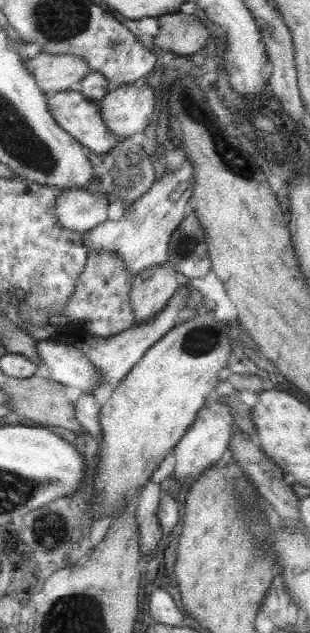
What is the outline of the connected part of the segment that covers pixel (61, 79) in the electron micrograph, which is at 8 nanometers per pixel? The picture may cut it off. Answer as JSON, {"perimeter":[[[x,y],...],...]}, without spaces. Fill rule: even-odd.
{"perimeter":[[[30,51],[30,59],[24,60],[38,89],[46,99],[78,86],[89,72],[88,64],[72,54],[49,54]]]}

